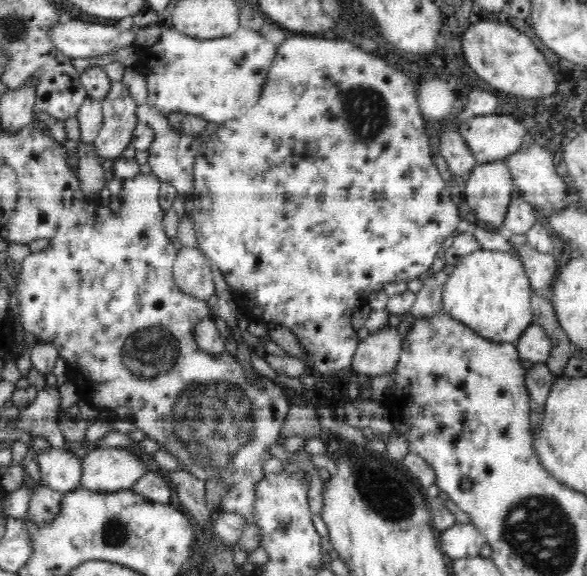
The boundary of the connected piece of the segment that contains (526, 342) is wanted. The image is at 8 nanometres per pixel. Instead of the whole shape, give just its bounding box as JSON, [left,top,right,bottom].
[515,324,551,363]

